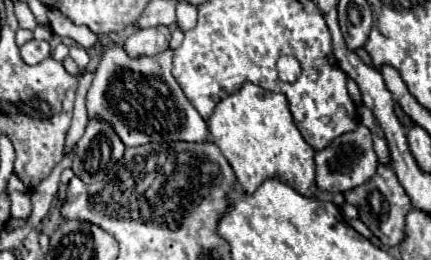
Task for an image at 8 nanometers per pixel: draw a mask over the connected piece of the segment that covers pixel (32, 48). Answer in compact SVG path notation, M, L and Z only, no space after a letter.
M32 39L20 47L20 55L28 65L36 65L36 63L44 61L46 57L50 57L50 45L46 41Z

